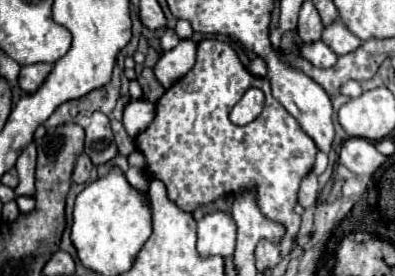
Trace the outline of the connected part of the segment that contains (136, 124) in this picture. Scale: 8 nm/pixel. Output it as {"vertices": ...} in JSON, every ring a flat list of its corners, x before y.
{"vertices":[[130,101,128,107,124,109,124,127,128,135,134,139,140,131,144,131,150,121,154,119,154,105,148,101]]}

